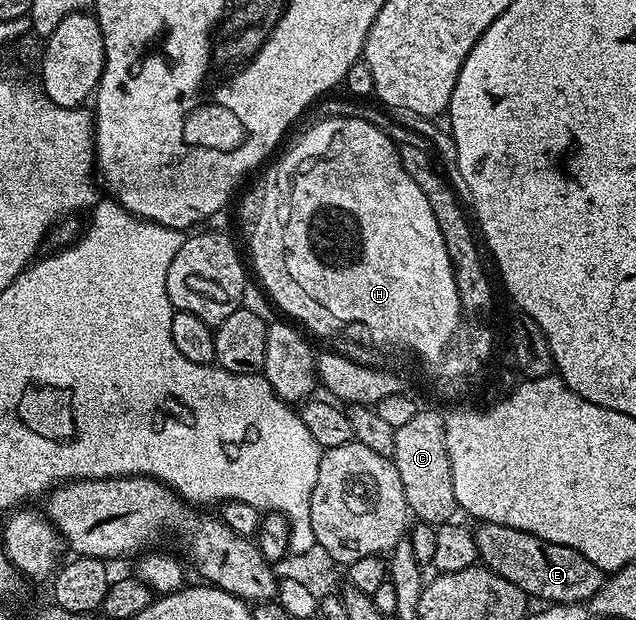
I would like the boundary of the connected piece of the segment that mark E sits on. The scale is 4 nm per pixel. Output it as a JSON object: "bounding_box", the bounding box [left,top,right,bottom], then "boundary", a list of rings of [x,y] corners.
{"bounding_box":[474,521,603,604],"boundary":[[[482,521],[474,533],[480,561],[495,573],[501,574],[506,581],[513,582],[529,598],[539,598],[547,604],[586,603],[603,585],[603,571],[571,547],[546,542],[528,531],[491,521]]]}

